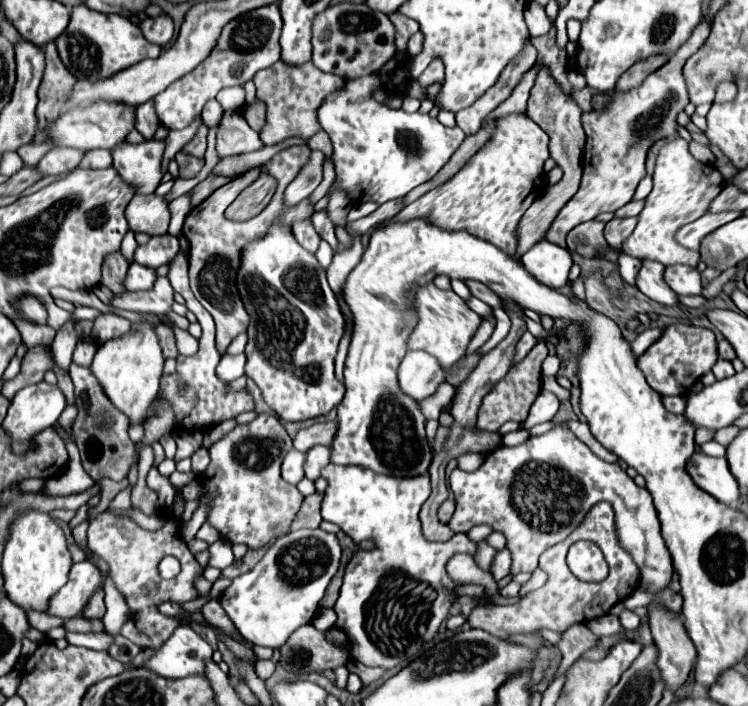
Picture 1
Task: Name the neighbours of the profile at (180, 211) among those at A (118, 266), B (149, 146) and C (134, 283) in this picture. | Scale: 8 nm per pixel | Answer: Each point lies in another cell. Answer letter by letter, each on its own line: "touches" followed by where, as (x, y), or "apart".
A: apart
B: apart
C: apart

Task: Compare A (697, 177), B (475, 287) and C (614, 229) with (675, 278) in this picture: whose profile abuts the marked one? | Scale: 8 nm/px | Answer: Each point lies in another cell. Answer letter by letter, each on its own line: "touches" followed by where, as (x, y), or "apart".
A: touches (681, 263)
B: apart
C: apart

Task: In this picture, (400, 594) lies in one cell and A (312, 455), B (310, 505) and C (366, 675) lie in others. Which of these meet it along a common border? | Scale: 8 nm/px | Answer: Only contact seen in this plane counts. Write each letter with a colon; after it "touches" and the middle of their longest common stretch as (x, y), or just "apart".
A: touches (323, 468)
B: touches (320, 507)
C: touches (367, 664)

